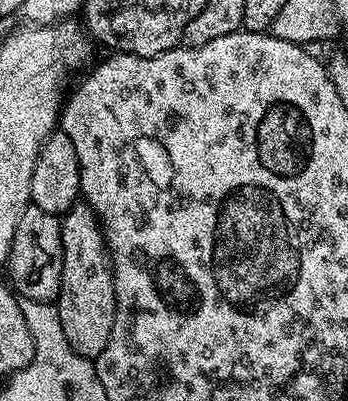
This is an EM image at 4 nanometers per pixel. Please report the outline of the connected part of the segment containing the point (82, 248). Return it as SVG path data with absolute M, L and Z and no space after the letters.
M77 203L60 217L60 238L62 239L62 283L60 296L54 304L62 319L62 331L66 335L66 343L78 351L78 355L95 359L110 343L110 331L114 327L116 314L116 296L114 295L114 279L112 263L107 245L104 244L104 231L99 217L86 203Z

